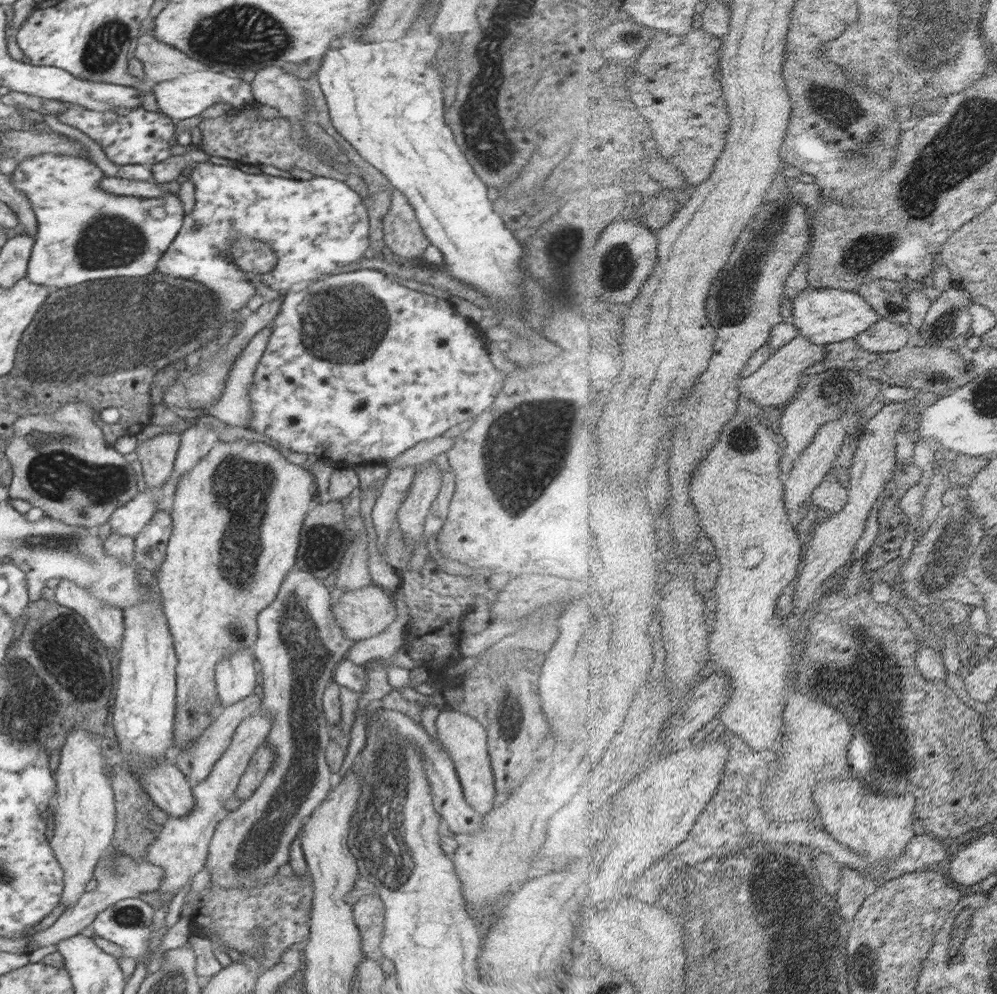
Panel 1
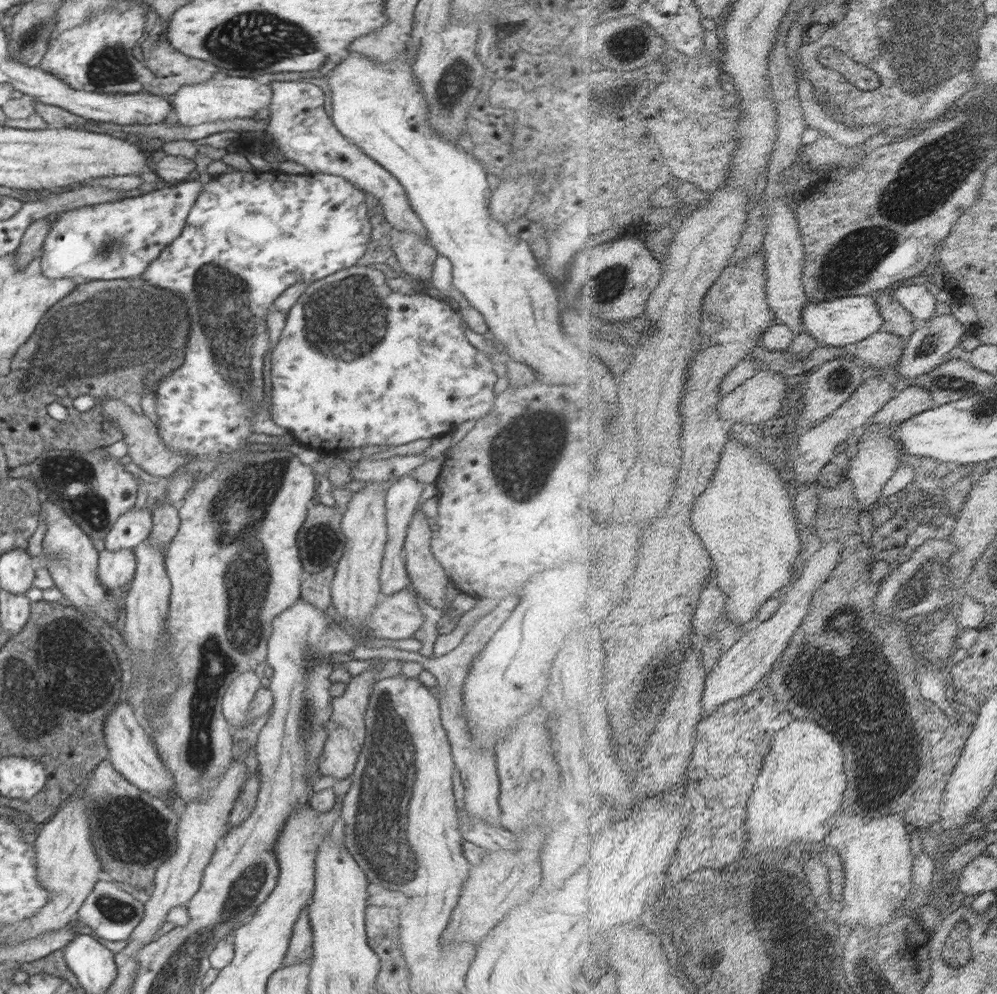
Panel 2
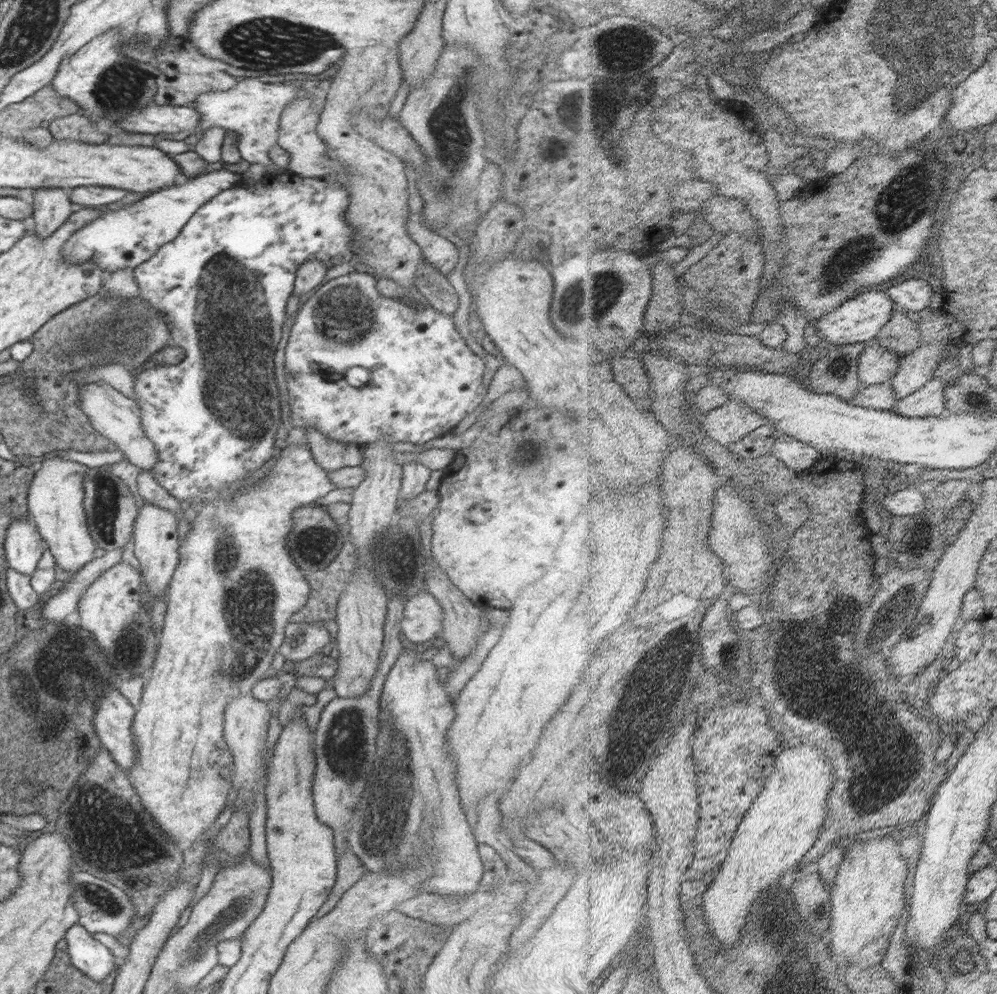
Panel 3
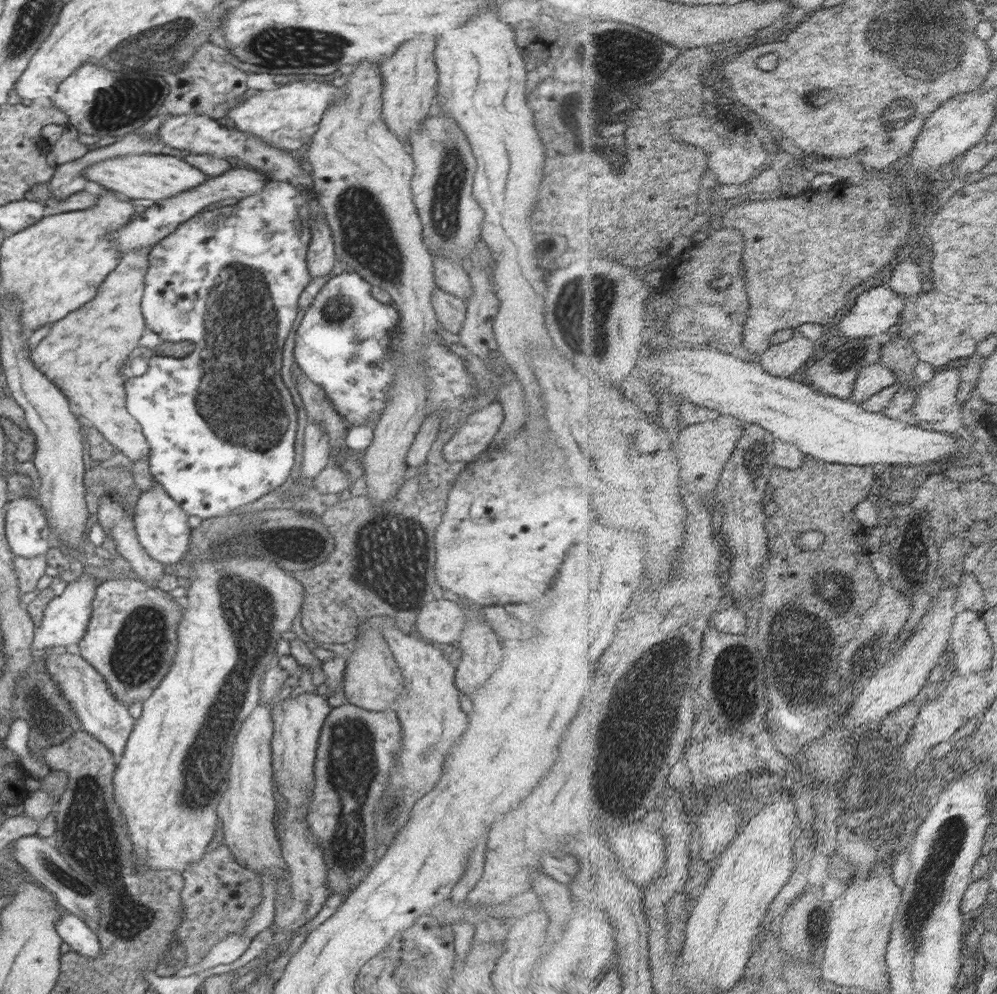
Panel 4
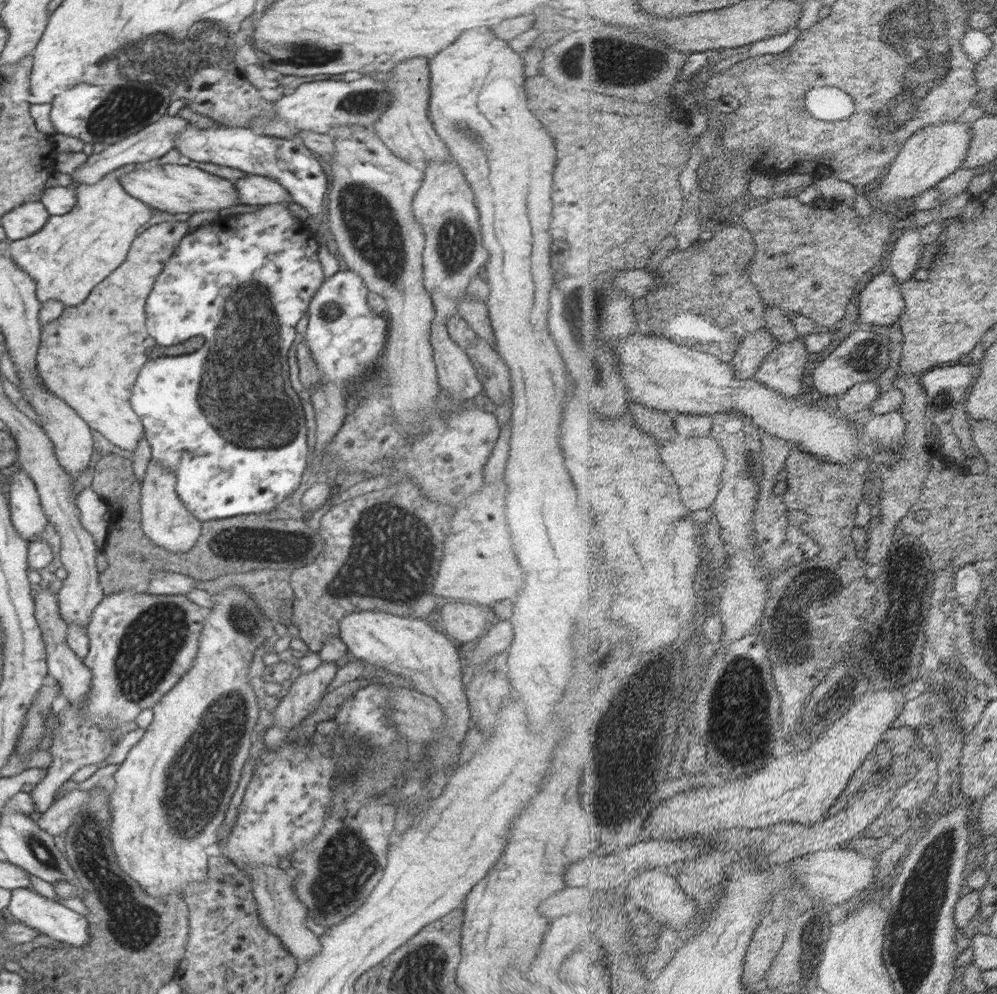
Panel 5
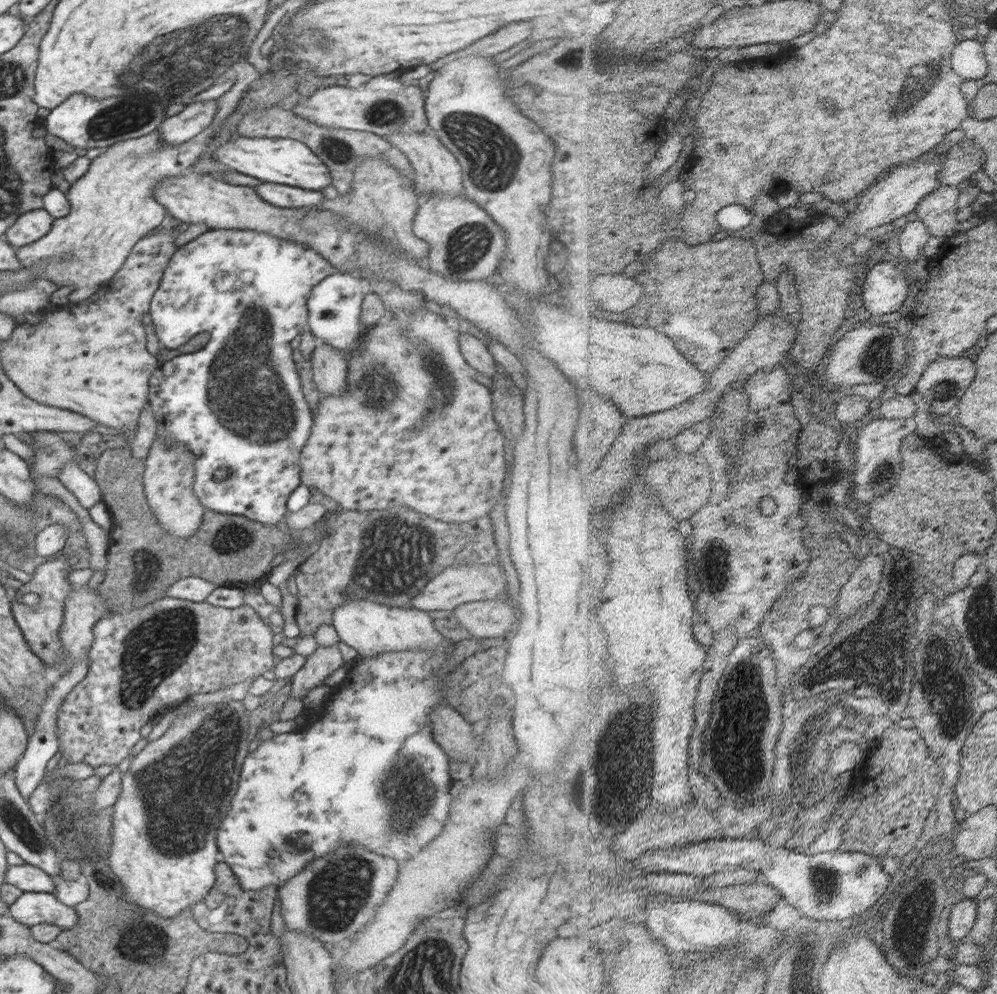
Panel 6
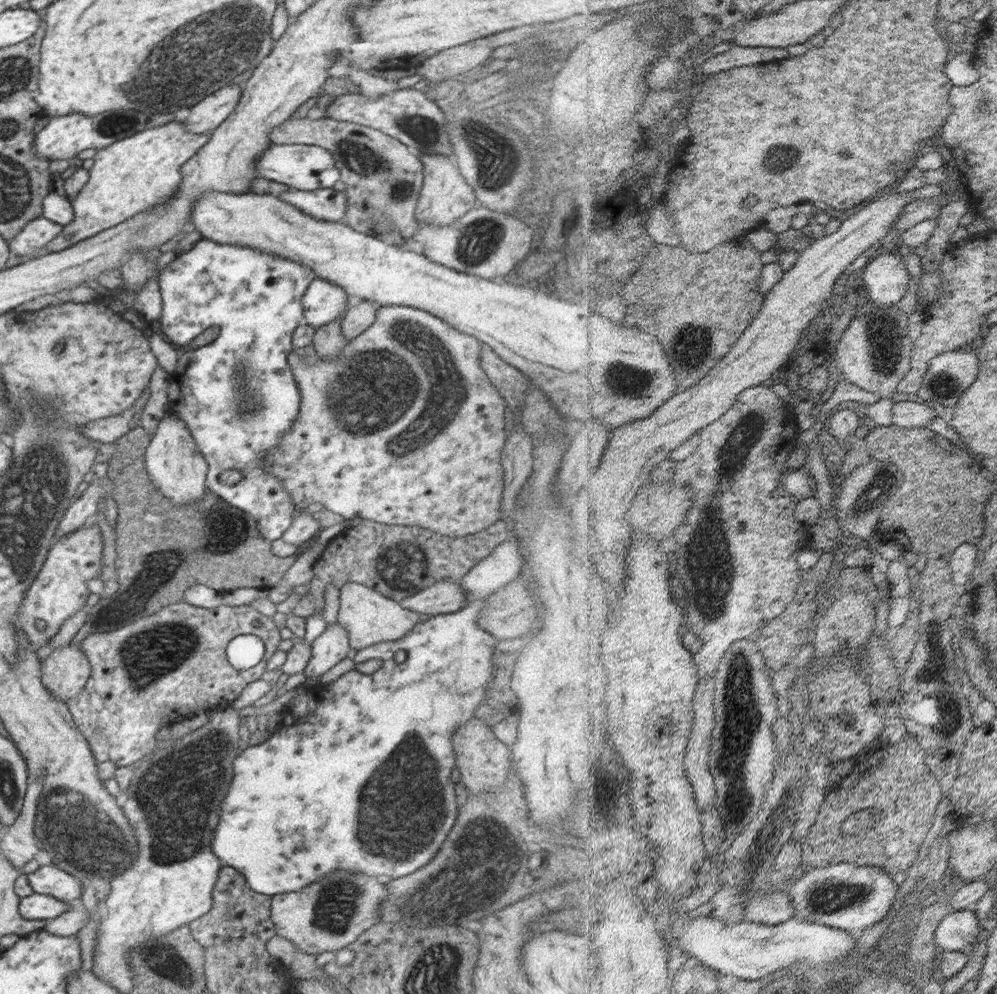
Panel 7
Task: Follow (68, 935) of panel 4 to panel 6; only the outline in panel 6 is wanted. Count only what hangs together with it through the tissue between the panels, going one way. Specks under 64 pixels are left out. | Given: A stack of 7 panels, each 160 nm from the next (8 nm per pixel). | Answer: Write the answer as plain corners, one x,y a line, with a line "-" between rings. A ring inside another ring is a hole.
23,892
9,906
8,914
14,921
30,928
38,924
54,924
63,931
72,929
79,922
74,908
58,902
54,893

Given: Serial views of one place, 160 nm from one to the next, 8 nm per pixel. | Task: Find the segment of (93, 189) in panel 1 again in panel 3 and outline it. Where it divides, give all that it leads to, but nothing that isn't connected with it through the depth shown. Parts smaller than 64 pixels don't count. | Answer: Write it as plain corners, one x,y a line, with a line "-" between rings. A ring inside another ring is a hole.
221,169
189,178
182,186
160,190
132,203
122,209
109,210
100,214
92,222
87,222
68,242
64,243
63,257
69,263
95,262
102,271
113,273
126,267
136,268
146,262
162,245
173,241
190,220
190,217
217,194
228,190
242,176
238,173

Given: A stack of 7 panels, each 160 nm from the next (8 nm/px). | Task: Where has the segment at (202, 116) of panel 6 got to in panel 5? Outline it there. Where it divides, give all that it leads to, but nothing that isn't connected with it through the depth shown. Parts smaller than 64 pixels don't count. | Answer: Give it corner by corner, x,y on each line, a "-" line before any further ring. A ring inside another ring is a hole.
162,115
154,124
147,126
140,132
136,132
133,136
107,145
100,153
93,152
82,166
79,166
73,174
70,174
72,186
75,188
78,184
95,184
109,172
115,171
124,165
153,163
154,160
159,159
175,148
175,138
188,126
191,126
190,122
178,115

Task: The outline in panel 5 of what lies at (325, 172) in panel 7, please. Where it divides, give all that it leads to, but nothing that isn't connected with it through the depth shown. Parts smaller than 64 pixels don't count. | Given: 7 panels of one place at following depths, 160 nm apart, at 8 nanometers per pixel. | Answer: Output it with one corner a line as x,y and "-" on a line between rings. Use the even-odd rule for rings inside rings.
191,125
175,138
174,149
178,149
182,156
187,156
196,162
206,161
234,168
245,174
271,178
274,182
278,182
291,194
291,200
308,210
310,216
318,214
316,220
320,222
320,226
316,231
316,236
322,237
325,244
328,241
322,235
328,228
326,224
329,224
329,219
323,217
322,211
322,200
324,200
328,188
328,176
324,173
316,155
301,139
267,137
248,127
214,126
198,129

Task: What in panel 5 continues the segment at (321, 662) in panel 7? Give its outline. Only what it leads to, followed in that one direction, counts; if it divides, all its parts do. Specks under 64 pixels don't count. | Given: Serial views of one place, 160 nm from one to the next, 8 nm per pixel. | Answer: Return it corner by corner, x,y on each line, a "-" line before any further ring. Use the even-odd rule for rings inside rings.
322,662
316,670
301,674
291,684
289,691
282,694
281,703
272,711
274,725
293,729
317,708
322,695
337,674
337,665

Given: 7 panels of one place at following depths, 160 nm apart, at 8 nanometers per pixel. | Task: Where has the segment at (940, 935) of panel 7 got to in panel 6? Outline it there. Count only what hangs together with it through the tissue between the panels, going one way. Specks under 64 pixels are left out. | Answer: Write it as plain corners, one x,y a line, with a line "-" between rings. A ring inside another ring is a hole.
962,899
953,906
950,914
949,937
957,946
957,941
964,941
977,926
979,905
976,899

